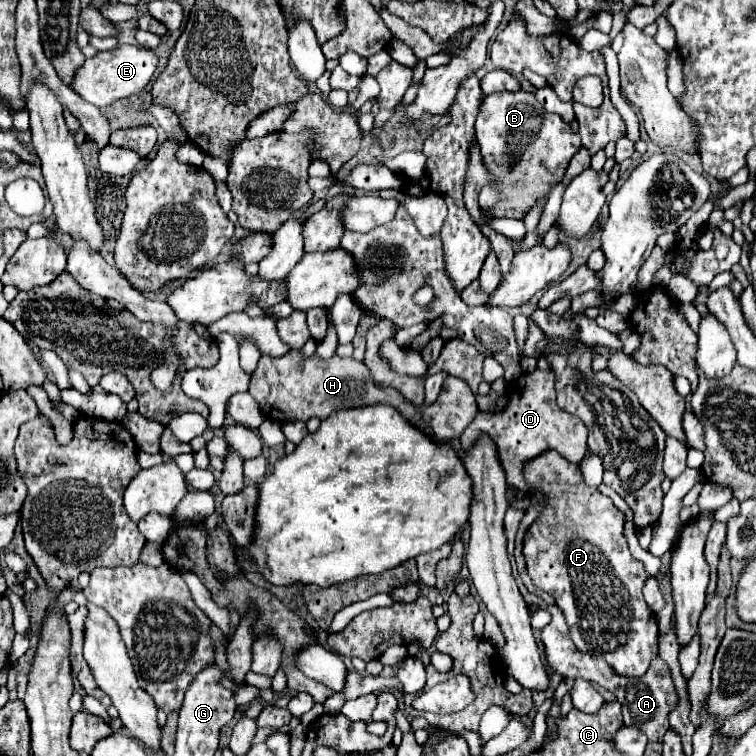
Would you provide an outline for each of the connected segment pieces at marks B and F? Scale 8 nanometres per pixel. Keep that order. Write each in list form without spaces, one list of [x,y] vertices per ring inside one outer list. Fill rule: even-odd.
[[[505,90],[485,96],[477,114],[475,130],[483,160],[497,180],[497,188],[481,188],[479,204],[485,210],[491,210],[495,218],[523,218],[545,194],[547,184],[561,180],[571,156],[581,146],[579,136],[573,134],[559,116],[547,112],[537,102],[535,94],[525,90]],[[517,180],[521,180],[521,184],[513,186]]]
[[[547,450],[527,460],[523,466],[523,476],[531,486],[529,494],[543,502],[541,514],[525,532],[523,542],[527,572],[533,584],[555,598],[567,620],[569,636],[581,652],[603,658],[619,676],[643,676],[659,650],[659,626],[655,614],[641,594],[649,574],[645,572],[643,564],[631,556],[623,536],[625,514],[615,508],[615,504],[597,488],[591,488],[583,482],[579,464],[567,462],[555,450]]]

